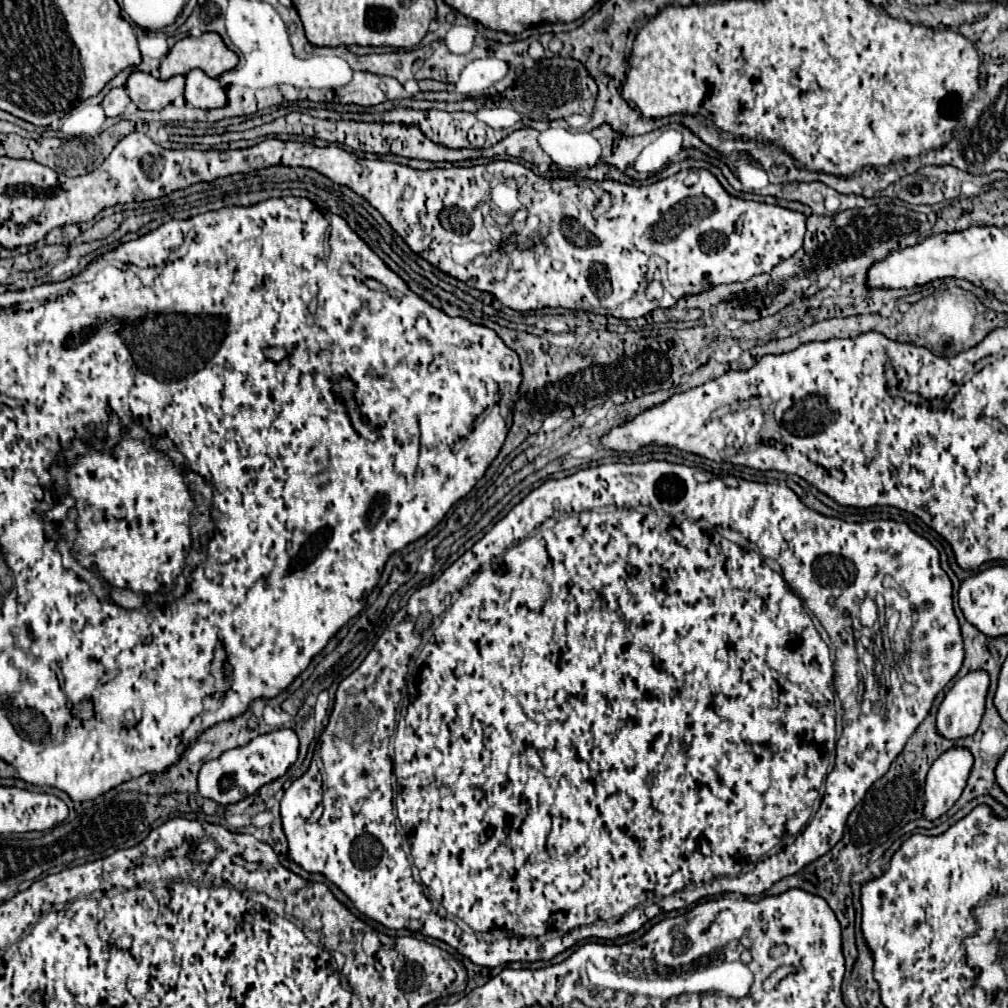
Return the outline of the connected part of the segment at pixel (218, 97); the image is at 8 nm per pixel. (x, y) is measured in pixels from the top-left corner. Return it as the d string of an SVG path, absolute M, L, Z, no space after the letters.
M191 70L185 76L185 100L195 108L221 108L227 100L225 90L219 86L215 78L209 78L201 70Z

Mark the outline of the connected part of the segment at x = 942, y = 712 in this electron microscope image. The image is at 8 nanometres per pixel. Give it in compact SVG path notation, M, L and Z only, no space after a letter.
M969 672L953 684L937 710L937 732L947 740L959 740L975 734L985 712L985 694L989 688L987 672Z

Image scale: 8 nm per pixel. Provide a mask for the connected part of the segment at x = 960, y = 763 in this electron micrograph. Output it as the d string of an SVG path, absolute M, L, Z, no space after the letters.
M957 746L947 750L933 762L925 780L923 816L927 820L937 820L957 802L965 788L971 766L971 752Z

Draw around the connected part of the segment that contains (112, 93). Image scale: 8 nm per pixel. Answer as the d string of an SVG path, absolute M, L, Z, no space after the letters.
M111 88L111 90L105 94L101 106L103 106L103 110L105 110L105 116L107 116L107 118L113 118L113 116L121 116L123 110L125 110L125 106L127 106L129 102L131 102L131 100L129 100L125 88Z

